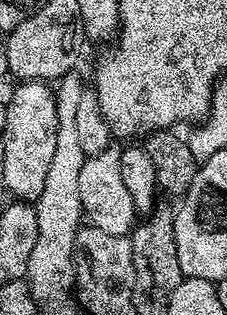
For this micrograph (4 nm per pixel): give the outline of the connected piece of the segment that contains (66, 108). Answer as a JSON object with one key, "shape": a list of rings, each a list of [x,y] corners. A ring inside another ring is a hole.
{"shape":[[[78,69],[71,70],[68,72],[64,78],[58,79],[57,85],[54,87],[55,91],[55,103],[57,104],[57,148],[53,151],[53,161],[49,163],[49,172],[45,175],[45,188],[41,188],[41,196],[37,199],[37,201],[33,204],[35,208],[35,215],[37,216],[37,244],[33,244],[33,252],[29,256],[29,264],[27,265],[27,273],[25,275],[26,281],[31,284],[31,291],[37,294],[45,294],[48,297],[53,299],[59,299],[63,296],[64,292],[74,289],[75,285],[75,234],[78,232],[81,219],[84,217],[84,210],[82,206],[81,200],[81,192],[78,191],[80,187],[80,175],[83,161],[85,159],[85,155],[81,150],[80,139],[77,136],[77,127],[76,127],[76,115],[77,115],[77,107],[80,106],[80,99],[85,91],[85,85],[83,85],[83,78],[79,75],[80,71]]]}

